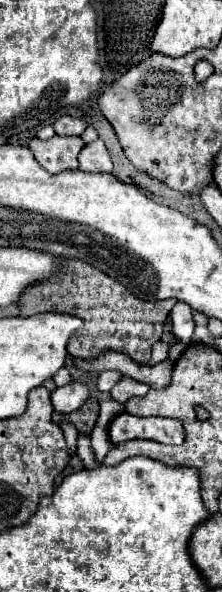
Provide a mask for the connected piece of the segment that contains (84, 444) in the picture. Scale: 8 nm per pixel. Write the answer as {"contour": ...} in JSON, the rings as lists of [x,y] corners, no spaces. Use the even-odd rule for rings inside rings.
{"contour":[[[80,436],[80,438],[78,438],[78,452],[76,452],[76,454],[78,454],[78,458],[82,460],[84,468],[88,468],[88,470],[102,466],[102,464],[94,458],[94,450],[92,450],[92,446],[90,446],[90,438],[88,438],[88,436]]]}

